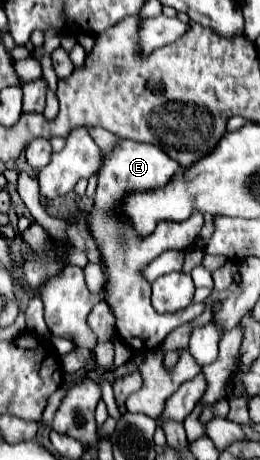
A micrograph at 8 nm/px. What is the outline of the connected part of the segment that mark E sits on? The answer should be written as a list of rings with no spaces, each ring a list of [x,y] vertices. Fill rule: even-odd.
[[[119,140],[111,152],[103,154],[103,166],[99,168],[97,174],[97,196],[95,196],[95,206],[89,214],[89,226],[91,226],[91,234],[97,240],[99,248],[101,248],[101,256],[103,256],[103,264],[109,276],[107,282],[107,292],[105,292],[105,300],[109,302],[109,306],[115,312],[117,318],[117,332],[121,334],[121,338],[135,350],[135,352],[149,352],[155,350],[165,336],[181,326],[183,322],[193,320],[195,316],[199,316],[203,312],[203,304],[193,304],[187,310],[175,312],[175,314],[159,314],[155,312],[155,308],[151,306],[151,284],[141,276],[141,268],[147,266],[153,258],[157,258],[161,252],[165,250],[185,250],[189,248],[195,238],[199,236],[199,230],[203,226],[203,216],[195,214],[189,220],[177,224],[177,222],[161,222],[159,228],[155,228],[155,232],[149,238],[139,240],[135,234],[131,234],[131,230],[125,230],[119,220],[117,220],[117,212],[115,206],[119,204],[119,194],[121,198],[127,196],[131,190],[151,190],[151,188],[159,188],[163,184],[169,182],[169,178],[173,174],[177,174],[181,170],[181,166],[171,160],[163,150],[159,150],[153,144],[143,144],[143,142],[133,142],[133,140]]]

